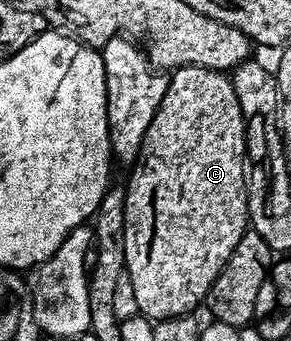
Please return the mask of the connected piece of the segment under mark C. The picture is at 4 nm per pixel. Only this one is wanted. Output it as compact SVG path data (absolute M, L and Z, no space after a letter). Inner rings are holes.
M185 66L174 69L170 73L165 90L165 98L161 98L161 106L157 106L157 114L153 114L153 122L149 122L149 130L143 139L143 145L139 151L138 163L130 169L131 181L125 184L123 197L123 213L125 214L125 275L133 282L133 294L137 297L137 306L142 315L152 321L168 320L174 316L186 316L194 313L195 307L202 305L207 298L207 291L217 274L225 266L229 254L233 254L233 246L241 242L243 233L248 231L247 197L249 187L243 181L243 155L249 152L247 138L248 125L243 118L243 111L237 102L237 94L231 85L230 75L209 70L201 66Z

